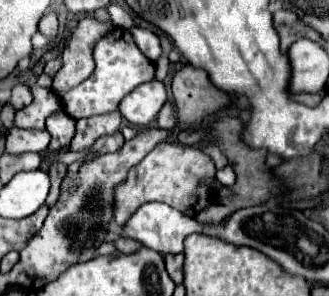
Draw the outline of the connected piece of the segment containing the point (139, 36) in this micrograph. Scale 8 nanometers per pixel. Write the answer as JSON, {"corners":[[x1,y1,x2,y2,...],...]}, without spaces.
{"corners":[[132,27,130,29,136,45,140,47,140,51,150,59,150,61,156,61,162,53,162,47,160,47,160,39,148,31,148,29,140,29,140,27]]}

